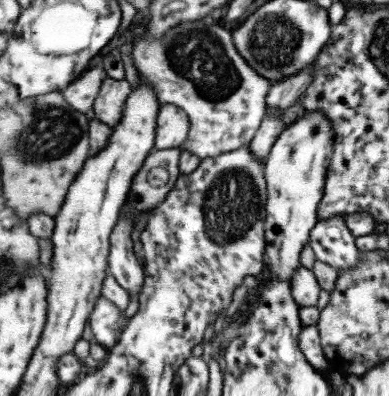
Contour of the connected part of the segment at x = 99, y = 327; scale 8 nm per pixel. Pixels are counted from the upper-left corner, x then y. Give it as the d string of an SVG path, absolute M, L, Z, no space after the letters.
M104 296L97 300L97 306L89 320L89 328L98 343L111 348L118 342L122 332L122 320L126 316L123 312Z

